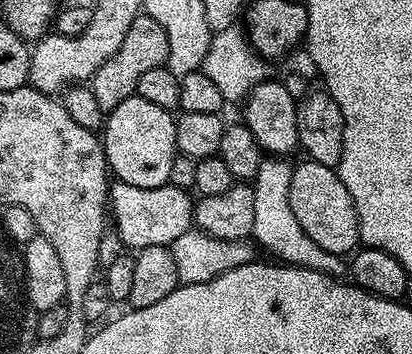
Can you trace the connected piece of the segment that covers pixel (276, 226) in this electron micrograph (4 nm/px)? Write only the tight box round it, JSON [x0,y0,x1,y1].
[250,157,345,279]

